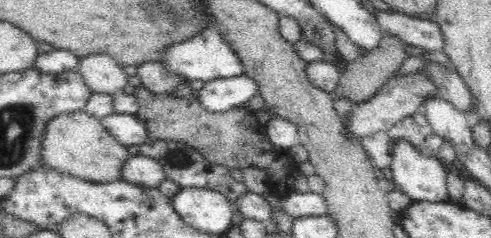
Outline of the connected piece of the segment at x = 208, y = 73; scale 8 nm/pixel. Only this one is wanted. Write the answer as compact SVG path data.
M217 25L204 28L195 37L184 42L166 46L164 58L160 60L162 65L166 65L166 69L186 77L187 80L214 80L214 78L230 78L232 76L244 75L242 62L236 56L231 46L221 37L217 30Z

